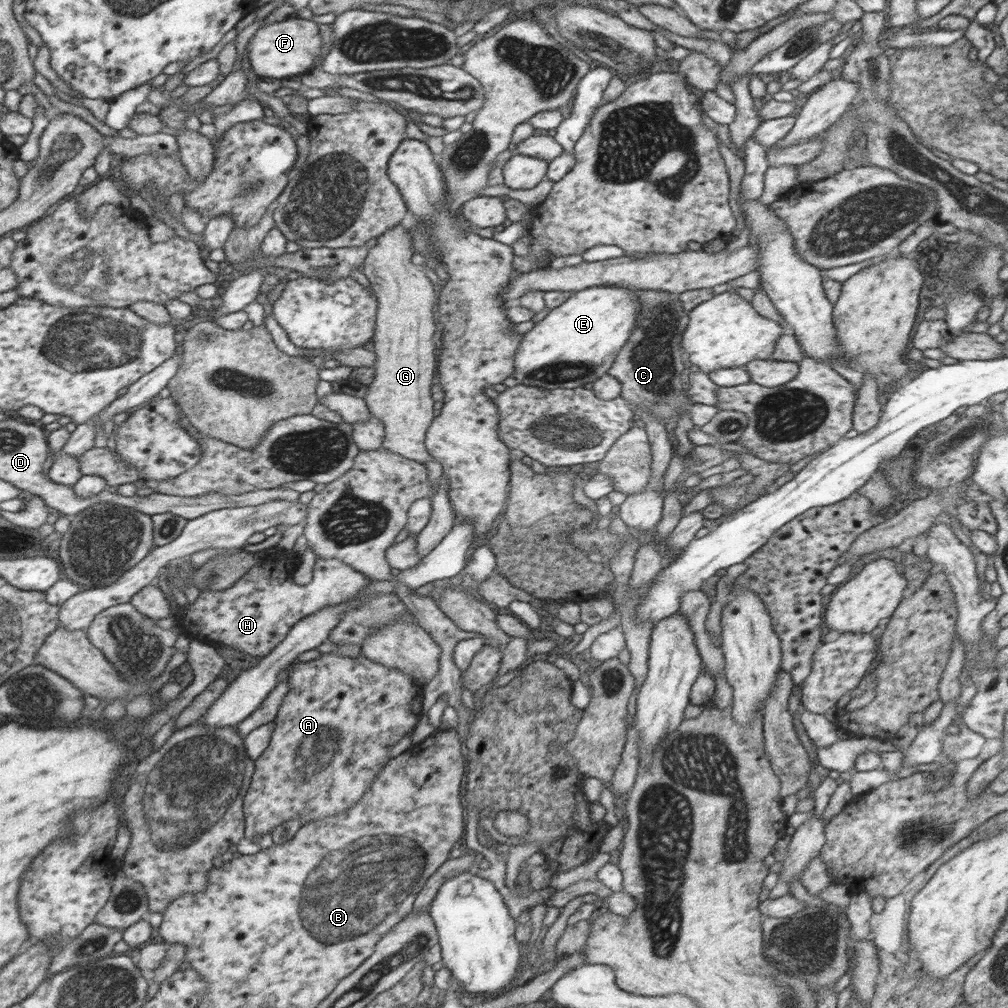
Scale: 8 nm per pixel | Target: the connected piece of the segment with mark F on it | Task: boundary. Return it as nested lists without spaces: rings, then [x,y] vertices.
[[[300,17],[273,22],[260,27],[248,44],[248,58],[253,71],[262,78],[289,79],[306,74],[321,53],[322,37],[315,22]]]

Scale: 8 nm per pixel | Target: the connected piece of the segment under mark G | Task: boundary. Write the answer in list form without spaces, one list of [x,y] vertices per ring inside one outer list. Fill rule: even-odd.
[[[398,223],[395,227],[384,231],[368,247],[363,273],[370,281],[371,288],[377,296],[377,317],[373,339],[369,347],[376,353],[374,380],[367,388],[364,396],[367,407],[372,415],[384,424],[385,437],[383,447],[400,455],[404,459],[412,459],[426,464],[434,458],[425,447],[425,434],[434,420],[435,400],[431,397],[431,386],[436,381],[438,346],[440,342],[436,336],[436,319],[434,306],[437,304],[434,284],[419,265],[412,263],[413,240],[411,232]]]

